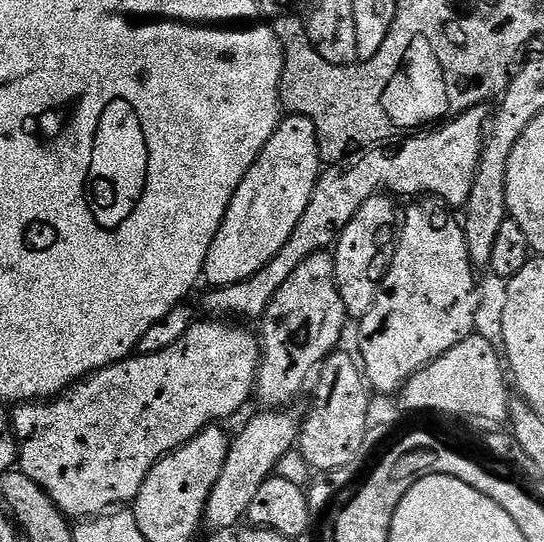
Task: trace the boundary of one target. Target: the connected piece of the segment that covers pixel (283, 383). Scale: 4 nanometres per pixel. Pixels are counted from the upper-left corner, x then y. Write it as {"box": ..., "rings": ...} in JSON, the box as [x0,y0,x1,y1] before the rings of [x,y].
{"box":[254,252,349,408],"rings":[[[321,252],[310,256],[306,260],[302,260],[302,264],[298,264],[298,269],[290,275],[290,280],[286,280],[286,284],[282,284],[282,288],[278,288],[278,296],[274,296],[274,300],[270,300],[270,304],[266,308],[264,317],[259,323],[258,337],[260,340],[260,371],[256,373],[256,389],[254,391],[255,401],[261,402],[264,408],[288,408],[291,402],[300,394],[300,389],[313,377],[314,371],[319,367],[320,363],[341,345],[340,337],[344,334],[344,322],[349,321],[348,314],[344,311],[342,304],[342,296],[338,292],[338,284],[336,283],[336,259],[331,253]]]}

